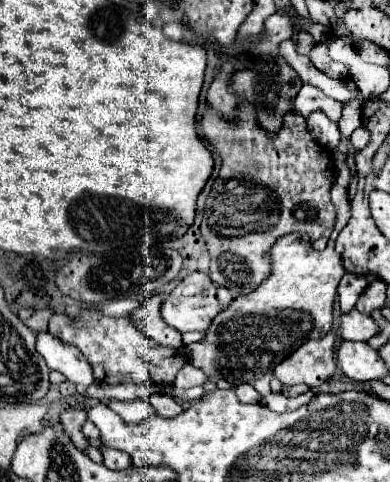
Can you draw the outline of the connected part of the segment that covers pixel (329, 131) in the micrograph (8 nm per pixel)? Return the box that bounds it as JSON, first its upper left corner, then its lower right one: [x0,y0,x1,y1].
[306,110,340,150]

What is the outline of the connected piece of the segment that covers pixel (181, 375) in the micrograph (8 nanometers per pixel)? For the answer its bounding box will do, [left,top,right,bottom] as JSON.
[174,364,208,388]

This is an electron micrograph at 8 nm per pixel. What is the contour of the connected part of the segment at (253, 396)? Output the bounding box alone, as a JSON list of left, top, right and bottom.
[236,384,262,404]

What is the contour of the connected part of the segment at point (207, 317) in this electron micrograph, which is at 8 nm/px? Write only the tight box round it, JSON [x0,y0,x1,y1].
[162,272,220,332]

